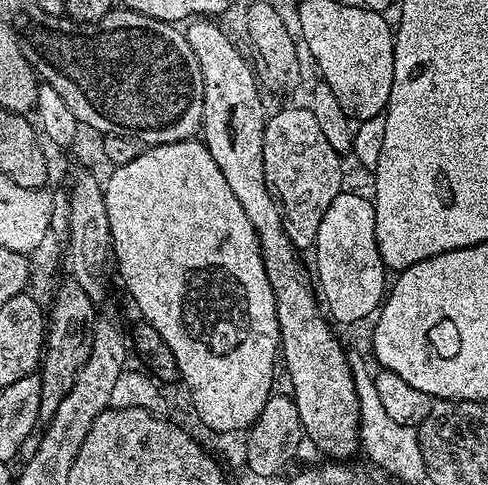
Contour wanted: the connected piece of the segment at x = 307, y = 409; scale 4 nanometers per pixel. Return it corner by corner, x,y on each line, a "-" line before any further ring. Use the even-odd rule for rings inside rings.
195,17
185,27
189,49
193,49
197,65
201,65
201,142
209,149
213,161
217,161
217,169
221,169
225,181
229,181
229,189
233,189
237,201
241,201
241,209
245,209
249,225
253,225
257,233
265,273
275,294
281,363
287,366
287,375
291,378
289,391
297,405
304,436
327,454
324,456
347,461
354,451
360,450
357,389
347,360
348,352
343,351
338,337
331,332
332,324
321,310
312,276
309,271
307,276
299,260
300,252
285,233
283,212
265,181
263,130
267,115
259,96
261,83
256,68
247,64
234,41
215,23
218,22
207,17

